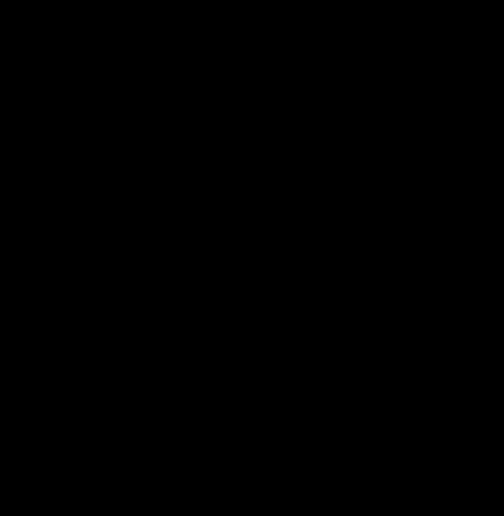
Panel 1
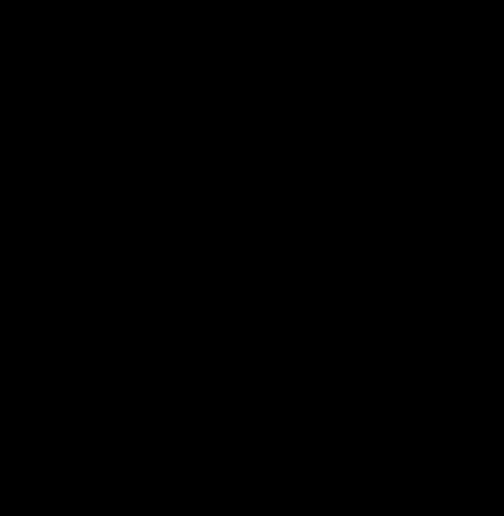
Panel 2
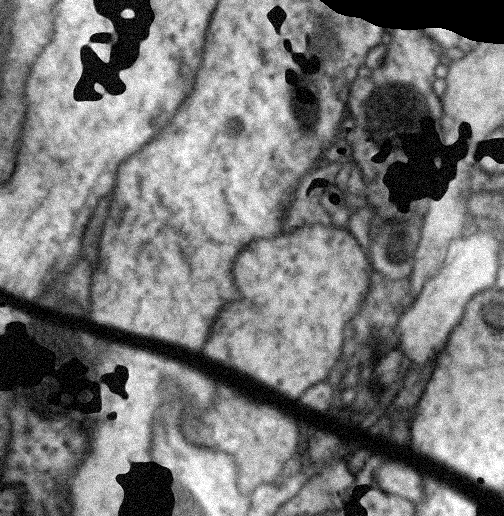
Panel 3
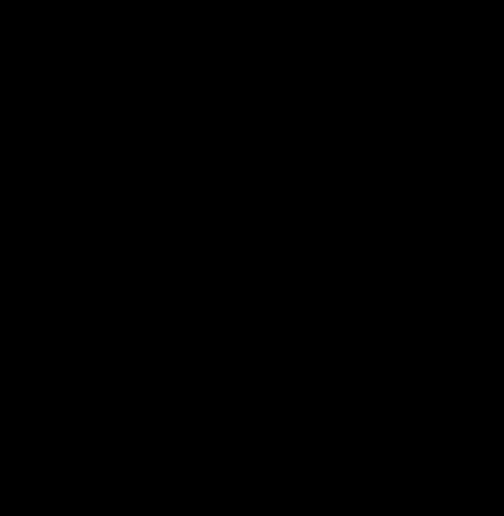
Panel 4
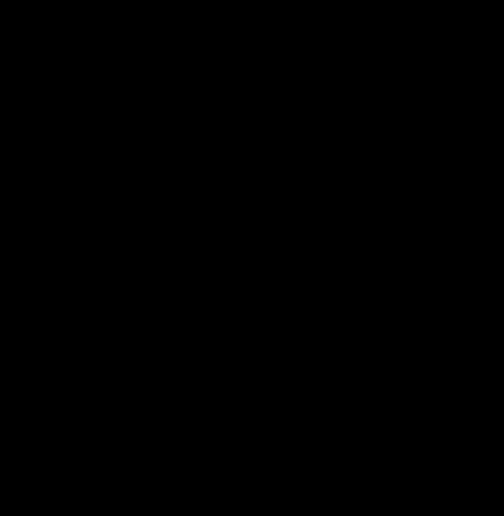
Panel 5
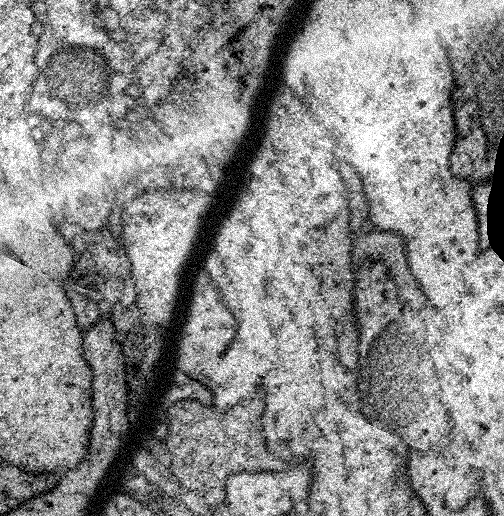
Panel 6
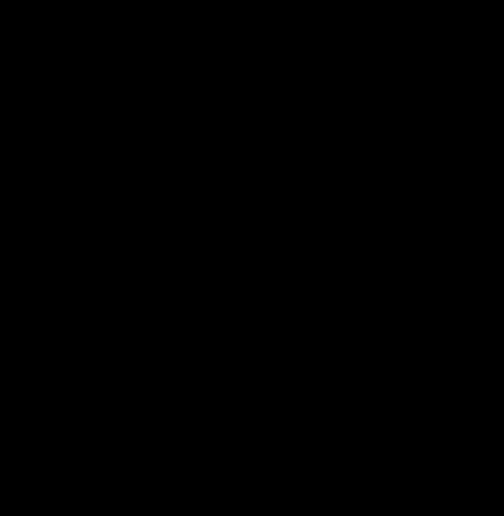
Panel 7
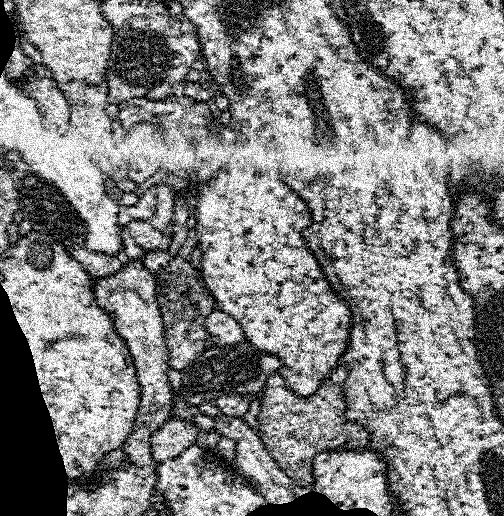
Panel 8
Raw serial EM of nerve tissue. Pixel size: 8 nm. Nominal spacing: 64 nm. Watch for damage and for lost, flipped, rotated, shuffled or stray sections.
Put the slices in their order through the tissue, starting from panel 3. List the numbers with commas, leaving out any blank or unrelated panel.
3, 6, 8

